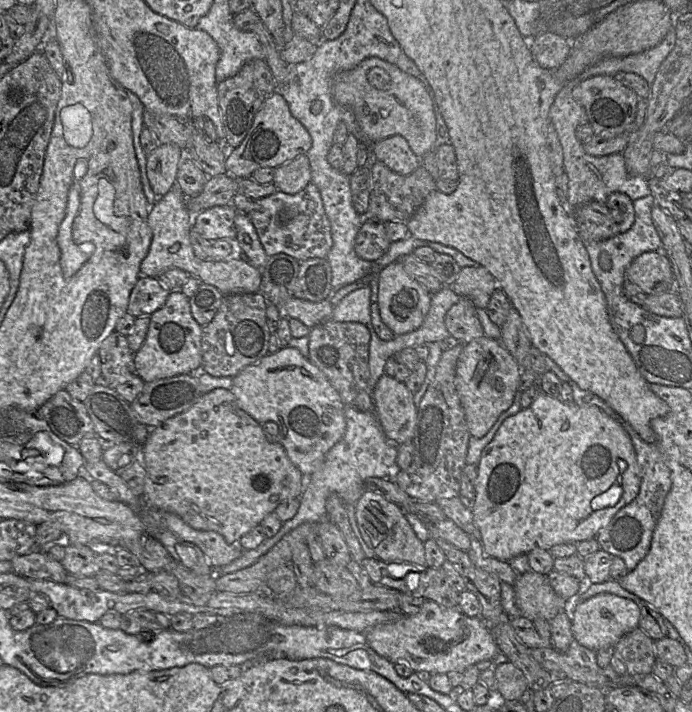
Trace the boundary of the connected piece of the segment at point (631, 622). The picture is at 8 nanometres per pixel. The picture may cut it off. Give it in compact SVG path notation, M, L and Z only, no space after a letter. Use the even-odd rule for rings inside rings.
M601 593L579 602L571 615L574 639L592 651L613 647L621 637L639 625L640 609L632 600L611 593Z

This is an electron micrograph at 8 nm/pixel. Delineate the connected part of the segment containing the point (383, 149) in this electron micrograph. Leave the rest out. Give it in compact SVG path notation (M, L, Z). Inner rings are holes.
M400 135L390 136L372 143L378 161L400 175L409 175L420 166L420 159Z

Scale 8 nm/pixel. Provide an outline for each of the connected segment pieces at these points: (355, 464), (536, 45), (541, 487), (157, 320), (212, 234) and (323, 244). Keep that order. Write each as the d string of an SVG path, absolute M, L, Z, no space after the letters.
M346 405L345 418L345 434L327 452L319 469L306 478L306 486L300 496L300 506L296 515L286 521L276 535L265 539L256 549L243 550L238 559L217 570L218 575L234 573L253 565L287 533L299 525L328 519L326 501L331 494L336 493L345 504L354 505L365 492L364 481L367 478L393 478L396 469L397 445L385 436L376 413L360 411L353 405Z
M554 33L537 35L531 45L533 58L544 69L555 69L564 63L570 53L570 41Z
M540 389L530 407L508 417L488 443L477 465L475 498L469 503L484 552L500 561L565 542L596 538L612 517L637 496L641 472L625 429L595 406L565 404Z
M180 290L170 291L165 304L150 316L142 347L134 354L135 373L146 383L202 371L202 326L191 314L189 298Z
M232 205L216 206L194 215L192 230L209 241L236 240L234 218L237 211Z
M313 182L296 194L278 190L274 194L256 200L254 209L247 215L268 257L284 253L299 262L310 258L327 258L332 247L331 226L320 191Z

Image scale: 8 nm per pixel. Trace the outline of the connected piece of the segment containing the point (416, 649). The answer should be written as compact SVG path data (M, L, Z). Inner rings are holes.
M426 599L421 610L399 620L374 626L366 632L371 648L394 663L407 663L415 672L430 674L460 671L480 661L494 660L500 652L481 617L469 617L458 608L440 606Z

